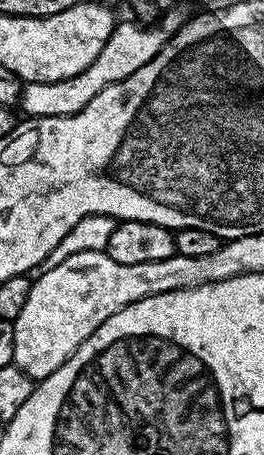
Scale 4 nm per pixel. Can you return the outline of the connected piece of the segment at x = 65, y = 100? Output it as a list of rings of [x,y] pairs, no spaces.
[[[119,19],[115,23],[108,42],[104,42],[104,50],[100,50],[96,62],[92,62],[88,70],[60,82],[26,84],[20,93],[21,111],[27,117],[71,116],[84,110],[84,106],[88,106],[88,102],[92,102],[92,98],[96,98],[100,90],[127,80],[132,74],[136,74],[136,70],[140,70],[140,66],[152,62],[152,58],[156,58],[156,54],[166,45],[167,33],[162,33],[158,28],[150,28],[154,26],[143,26],[133,19],[130,20]]]

